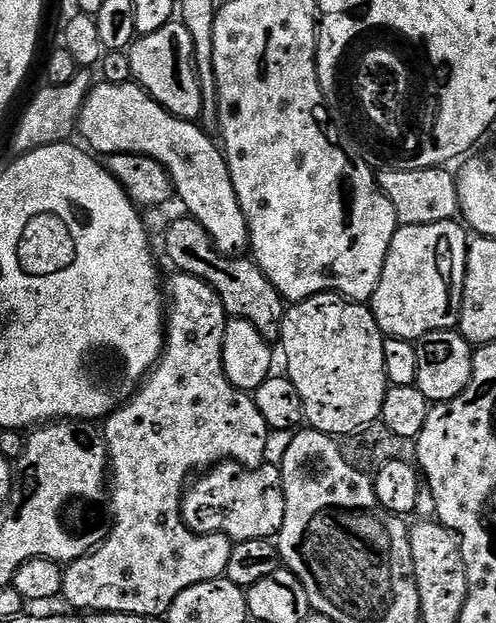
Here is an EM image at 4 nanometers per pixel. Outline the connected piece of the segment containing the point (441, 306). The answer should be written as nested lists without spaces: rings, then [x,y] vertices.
[[[452,220],[430,225],[403,225],[391,239],[383,275],[371,302],[375,319],[386,338],[401,337],[416,342],[440,329],[457,329],[470,243],[470,238],[465,237],[466,230],[457,224]]]

